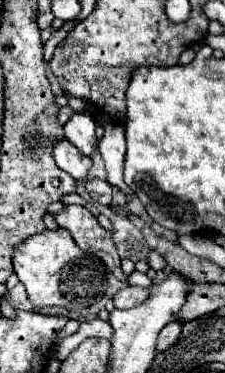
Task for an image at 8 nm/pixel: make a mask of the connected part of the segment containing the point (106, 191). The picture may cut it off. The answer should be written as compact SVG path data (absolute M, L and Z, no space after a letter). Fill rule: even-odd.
M98 178L88 180L86 182L86 190L100 204L110 204L110 200L112 200L112 186L106 180L98 180Z

